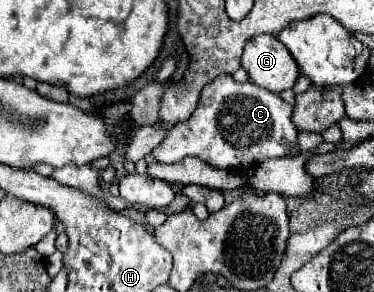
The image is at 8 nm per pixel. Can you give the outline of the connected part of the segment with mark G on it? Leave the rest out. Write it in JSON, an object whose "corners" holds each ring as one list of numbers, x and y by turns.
{"corners":[[274,35,252,37,244,47,242,67,246,69,250,83,272,93,290,89,300,77,296,61,292,61,288,49,284,49]]}

